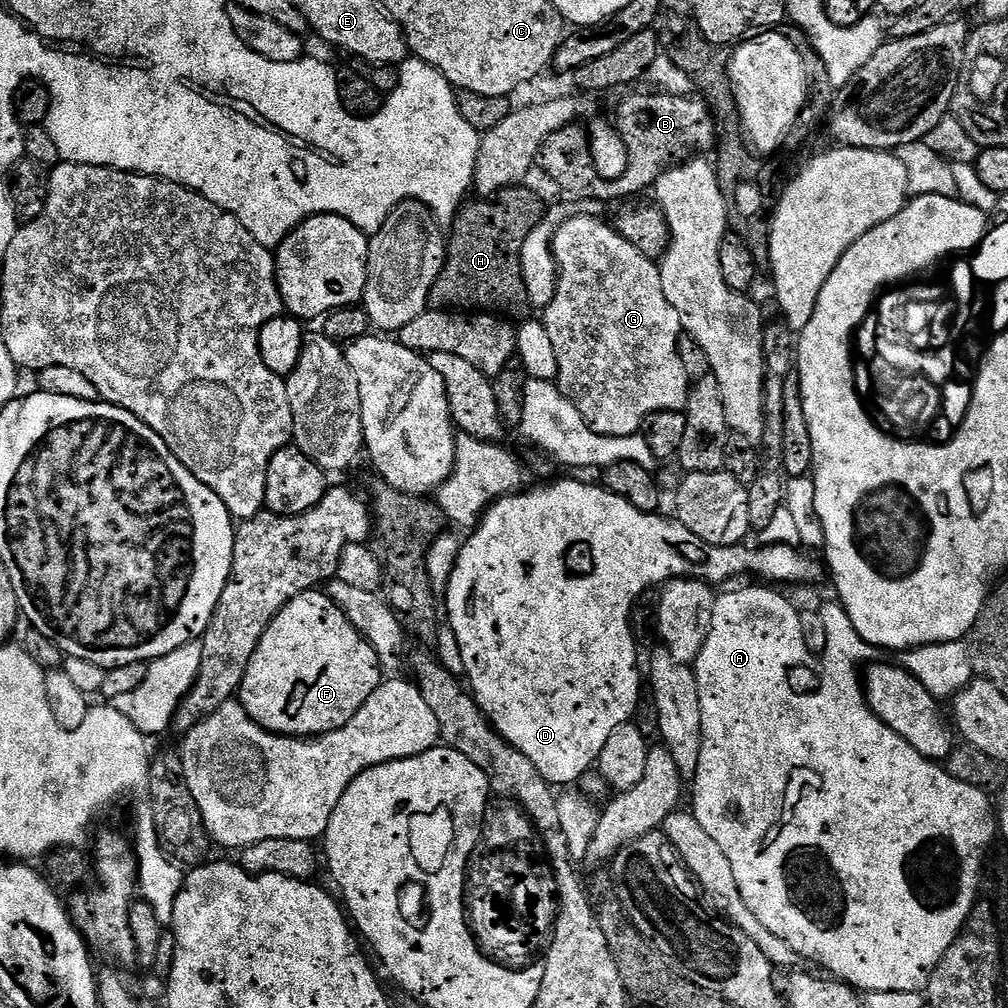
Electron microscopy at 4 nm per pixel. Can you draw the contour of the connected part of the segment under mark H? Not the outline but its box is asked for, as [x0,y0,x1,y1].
[429,187,546,322]

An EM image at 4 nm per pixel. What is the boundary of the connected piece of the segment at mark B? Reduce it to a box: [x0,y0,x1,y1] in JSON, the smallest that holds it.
[538,92,717,200]

